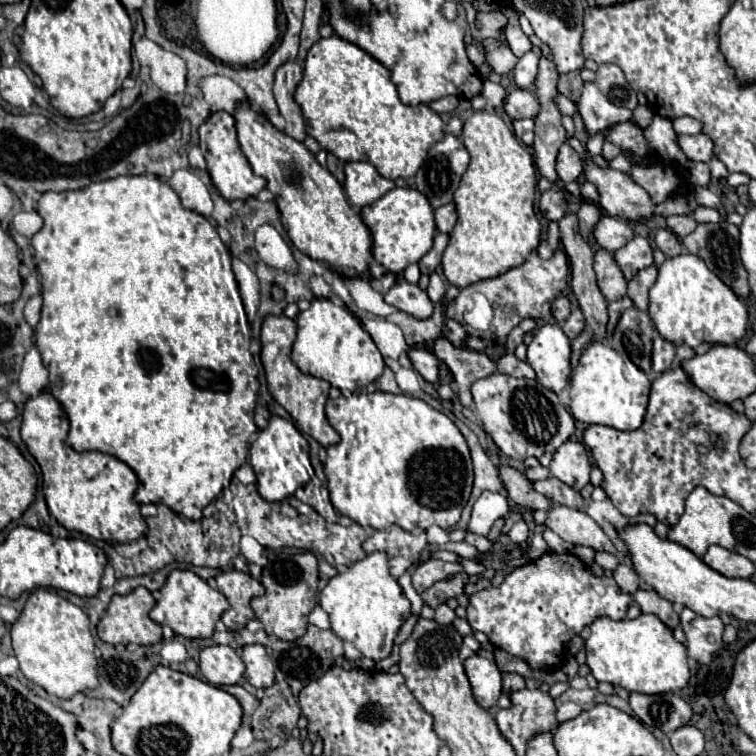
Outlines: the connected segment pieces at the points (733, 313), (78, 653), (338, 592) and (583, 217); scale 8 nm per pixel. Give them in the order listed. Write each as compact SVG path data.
M691 253L665 259L659 277L649 291L649 317L657 333L673 345L697 347L701 343L733 345L747 333L745 303Z
M37 589L31 593L31 597L25 603L25 609L21 611L19 619L11 627L11 639L13 639L13 651L21 665L21 673L41 685L49 695L71 699L77 693L83 693L85 689L97 687L97 657L95 657L95 639L89 631L89 617L67 599L59 597L51 589Z
M381 551L367 555L363 561L357 561L345 573L337 573L319 593L319 605L329 615L331 629L343 641L353 643L355 649L363 653L363 657L373 661L381 661L391 655L393 639L403 621L411 615L411 605L397 579L391 577L387 555Z
M581 203L581 209L579 209L579 229L581 229L581 235L583 239L589 237L589 233L593 231L593 225L599 221L601 217L601 211L593 205L593 203Z

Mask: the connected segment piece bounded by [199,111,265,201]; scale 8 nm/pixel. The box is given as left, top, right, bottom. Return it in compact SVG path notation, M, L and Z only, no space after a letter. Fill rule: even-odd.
M217 111L213 113L201 127L199 127L199 137L201 137L201 151L205 155L207 161L207 171L215 183L215 187L219 189L219 193L227 199L247 199L247 197L255 197L263 187L265 187L265 179L255 175L247 157L243 155L239 143L237 143L237 131L235 131L235 119L231 113L225 111Z

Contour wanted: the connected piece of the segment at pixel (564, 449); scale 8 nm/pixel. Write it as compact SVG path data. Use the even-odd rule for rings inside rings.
M565 441L553 455L553 461L549 463L551 477L571 485L573 489L581 491L589 483L589 471L591 471L591 457L583 443Z

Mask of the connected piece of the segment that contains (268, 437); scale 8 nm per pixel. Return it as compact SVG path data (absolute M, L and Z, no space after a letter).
M271 417L269 425L257 433L249 449L249 463L257 475L257 489L267 501L283 501L311 480L305 467L310 463L309 444L295 425L283 417Z

